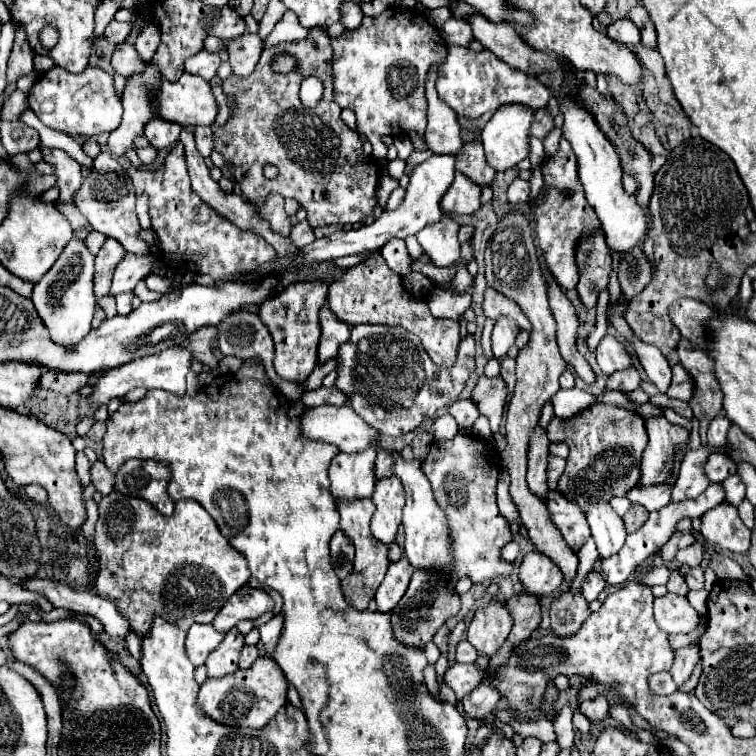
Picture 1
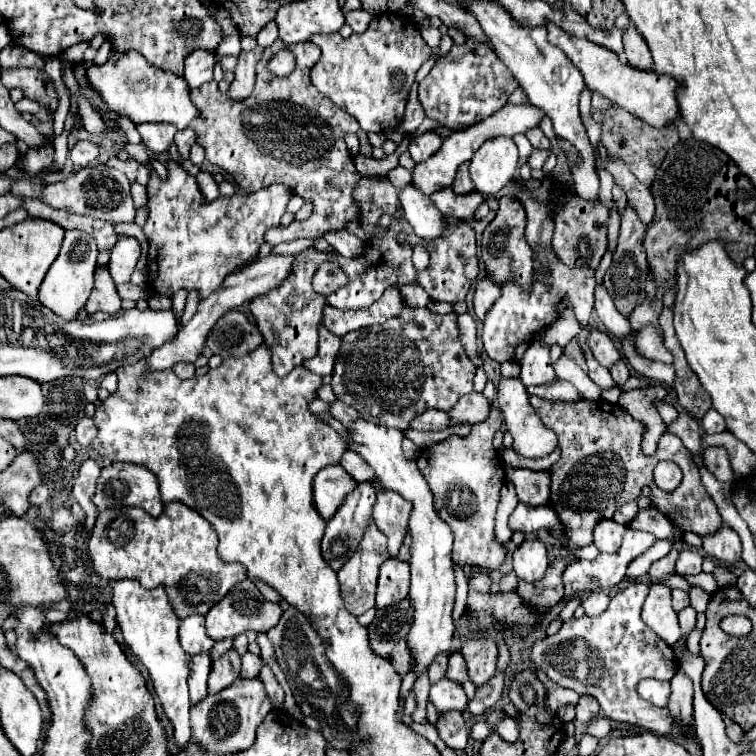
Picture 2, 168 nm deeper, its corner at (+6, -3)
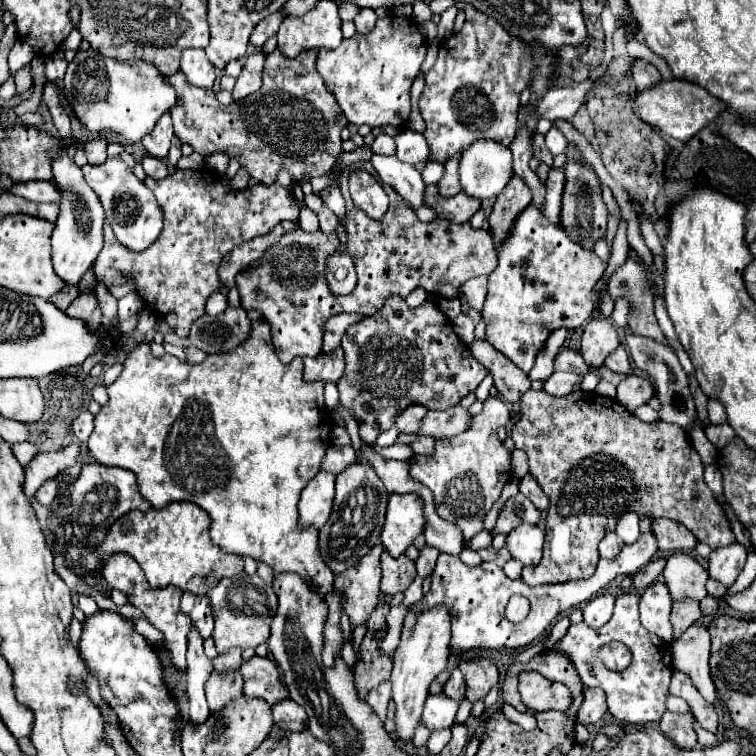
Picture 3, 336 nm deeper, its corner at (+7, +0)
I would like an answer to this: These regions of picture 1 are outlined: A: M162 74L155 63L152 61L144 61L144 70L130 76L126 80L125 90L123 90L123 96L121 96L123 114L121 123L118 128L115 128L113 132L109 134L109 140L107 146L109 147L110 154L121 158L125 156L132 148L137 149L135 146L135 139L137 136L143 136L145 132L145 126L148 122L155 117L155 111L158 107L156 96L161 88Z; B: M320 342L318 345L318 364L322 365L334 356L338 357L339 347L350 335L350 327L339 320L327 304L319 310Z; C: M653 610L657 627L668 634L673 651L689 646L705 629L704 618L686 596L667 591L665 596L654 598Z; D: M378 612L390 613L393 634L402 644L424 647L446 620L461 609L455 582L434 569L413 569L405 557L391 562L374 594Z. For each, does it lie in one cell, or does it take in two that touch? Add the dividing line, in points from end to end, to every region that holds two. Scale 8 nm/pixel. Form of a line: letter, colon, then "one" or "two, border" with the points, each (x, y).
A: one
B: one
C: two, border (702, 622), (688, 634), (675, 633), (668, 635)
D: two, border (414, 569), (401, 599), (390, 613)

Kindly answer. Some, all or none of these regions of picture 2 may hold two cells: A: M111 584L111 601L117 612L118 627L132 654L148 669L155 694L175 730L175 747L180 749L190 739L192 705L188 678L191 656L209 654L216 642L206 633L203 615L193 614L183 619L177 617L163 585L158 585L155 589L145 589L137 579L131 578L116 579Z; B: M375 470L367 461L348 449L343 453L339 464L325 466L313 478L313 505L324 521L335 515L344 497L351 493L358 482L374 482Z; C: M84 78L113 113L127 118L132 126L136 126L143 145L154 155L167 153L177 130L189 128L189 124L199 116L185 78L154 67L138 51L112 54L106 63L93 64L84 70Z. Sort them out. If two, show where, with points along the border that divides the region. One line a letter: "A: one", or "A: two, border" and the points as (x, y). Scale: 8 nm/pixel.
A: two, border (180, 619), (177, 627), (179, 642), (190, 656)
B: two, border (339, 463), (348, 473), (357, 482)
C: two, border (136, 126), (141, 122), (169, 122), (178, 129)

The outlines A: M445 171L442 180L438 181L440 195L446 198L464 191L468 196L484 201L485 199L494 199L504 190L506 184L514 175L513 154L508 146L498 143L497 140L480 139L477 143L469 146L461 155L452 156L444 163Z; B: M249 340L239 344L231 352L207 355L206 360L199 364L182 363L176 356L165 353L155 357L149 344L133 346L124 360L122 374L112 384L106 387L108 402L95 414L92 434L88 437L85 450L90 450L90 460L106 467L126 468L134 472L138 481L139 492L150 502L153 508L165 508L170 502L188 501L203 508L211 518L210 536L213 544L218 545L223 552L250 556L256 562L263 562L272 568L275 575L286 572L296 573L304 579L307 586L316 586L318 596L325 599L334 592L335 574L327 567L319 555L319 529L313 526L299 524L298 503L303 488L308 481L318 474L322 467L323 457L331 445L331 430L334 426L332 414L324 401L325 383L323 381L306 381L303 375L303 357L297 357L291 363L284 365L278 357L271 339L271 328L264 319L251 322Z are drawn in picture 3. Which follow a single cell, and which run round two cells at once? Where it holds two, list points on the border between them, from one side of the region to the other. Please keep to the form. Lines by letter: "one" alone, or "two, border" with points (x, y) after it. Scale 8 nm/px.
A: two, border (461, 155), (457, 172), (458, 182), (463, 190)
B: one

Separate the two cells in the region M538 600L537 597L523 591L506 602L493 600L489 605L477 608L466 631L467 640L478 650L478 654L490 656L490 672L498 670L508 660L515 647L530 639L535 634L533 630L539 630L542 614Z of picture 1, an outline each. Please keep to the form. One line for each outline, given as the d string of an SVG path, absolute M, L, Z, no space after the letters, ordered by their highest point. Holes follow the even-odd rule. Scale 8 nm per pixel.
M524 591L506 600L506 606L513 615L513 629L501 649L490 657L488 665L490 672L498 670L508 660L515 647L530 639L535 634L533 630L539 630L542 614L538 600Z
M493 600L475 611L469 624L467 640L478 650L478 654L493 656L501 649L513 629L513 615L506 602Z

